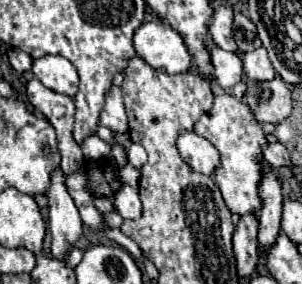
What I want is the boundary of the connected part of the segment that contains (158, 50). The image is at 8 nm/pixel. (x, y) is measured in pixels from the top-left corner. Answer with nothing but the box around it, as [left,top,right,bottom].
[134,22,192,74]

